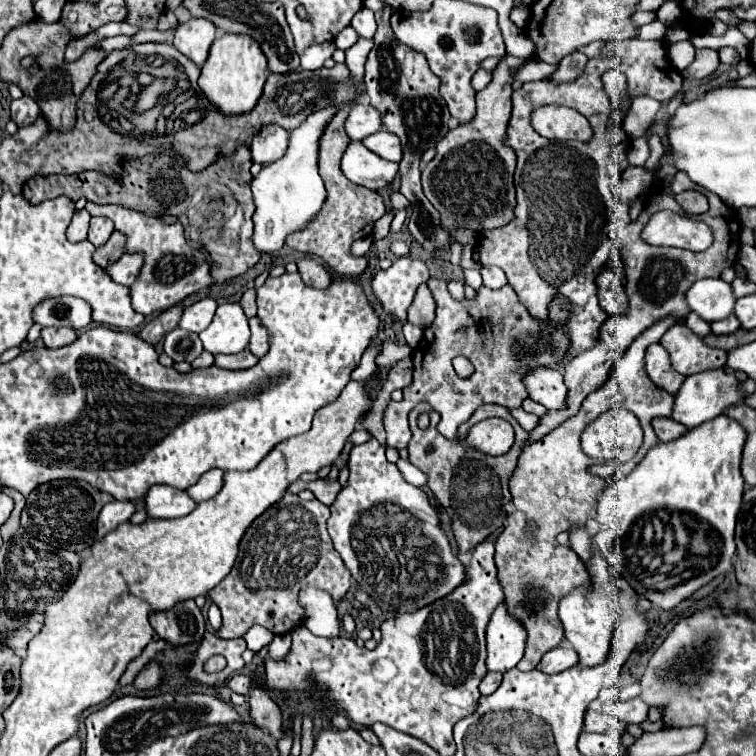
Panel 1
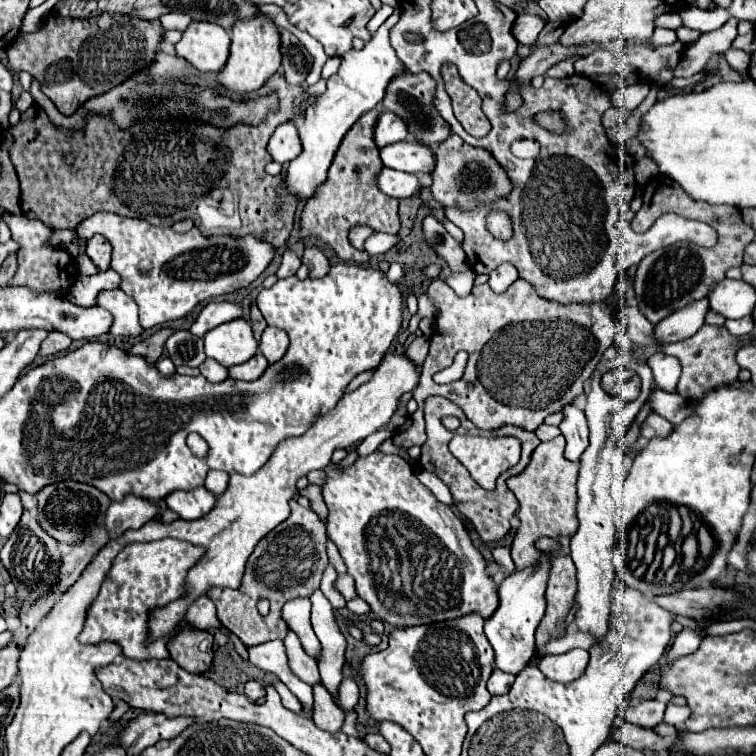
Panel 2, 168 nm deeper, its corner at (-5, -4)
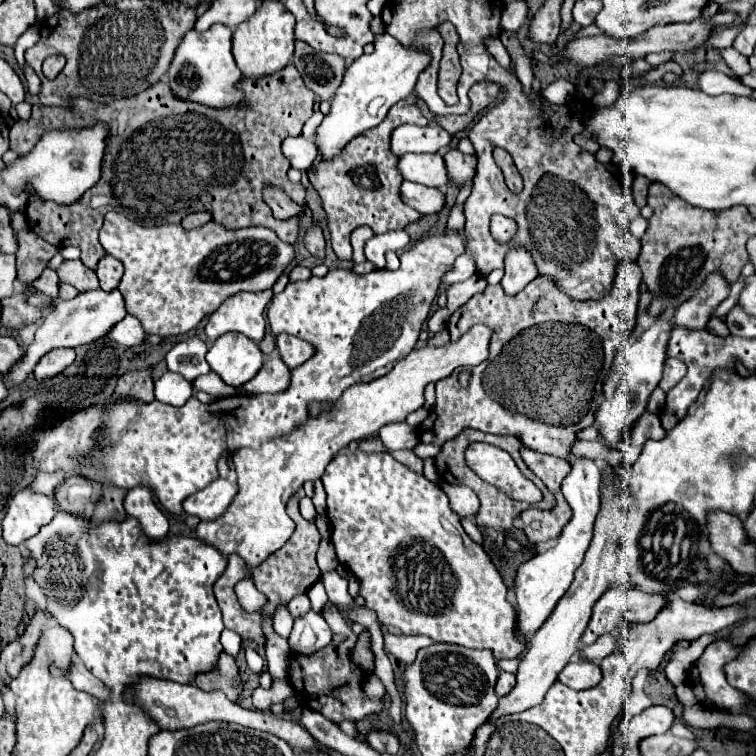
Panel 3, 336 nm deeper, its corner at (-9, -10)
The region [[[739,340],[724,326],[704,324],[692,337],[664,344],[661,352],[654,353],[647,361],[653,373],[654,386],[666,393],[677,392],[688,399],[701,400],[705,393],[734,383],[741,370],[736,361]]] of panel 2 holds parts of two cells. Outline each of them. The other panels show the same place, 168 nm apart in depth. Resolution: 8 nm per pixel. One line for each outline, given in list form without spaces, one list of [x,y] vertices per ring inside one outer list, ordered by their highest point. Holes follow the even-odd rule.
[[[704,324],[692,337],[664,344],[661,352],[676,357],[680,362],[681,377],[677,385],[677,393],[688,399],[701,400],[705,393],[734,383],[741,370],[736,361],[739,340],[739,337],[729,334],[724,326]]]
[[[664,352],[654,353],[648,358],[647,365],[652,370],[654,386],[666,393],[677,392],[681,366],[676,357],[666,355]]]

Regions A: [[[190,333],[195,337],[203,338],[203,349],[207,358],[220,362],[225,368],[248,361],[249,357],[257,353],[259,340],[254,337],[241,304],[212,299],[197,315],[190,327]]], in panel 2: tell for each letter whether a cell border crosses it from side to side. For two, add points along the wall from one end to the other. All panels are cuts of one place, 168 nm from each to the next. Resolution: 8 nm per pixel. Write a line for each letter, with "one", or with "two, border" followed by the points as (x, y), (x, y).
A: two, border (245, 316), (236, 317), (218, 324), (211, 328), (203, 338)

